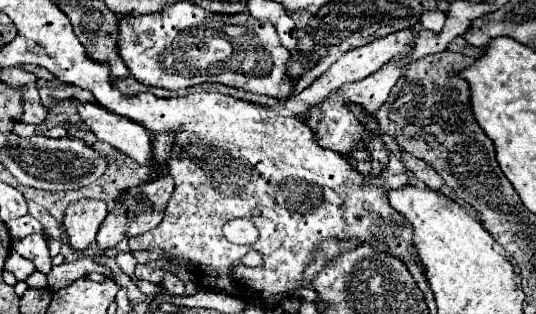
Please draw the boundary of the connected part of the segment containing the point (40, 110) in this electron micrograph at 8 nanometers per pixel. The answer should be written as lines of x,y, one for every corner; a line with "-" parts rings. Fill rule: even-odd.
27,84
25,86
25,94
23,94
23,104
25,104
25,112
21,116
21,122
31,122
31,124
41,124
49,110
43,106
41,98
39,98
39,90
35,84

